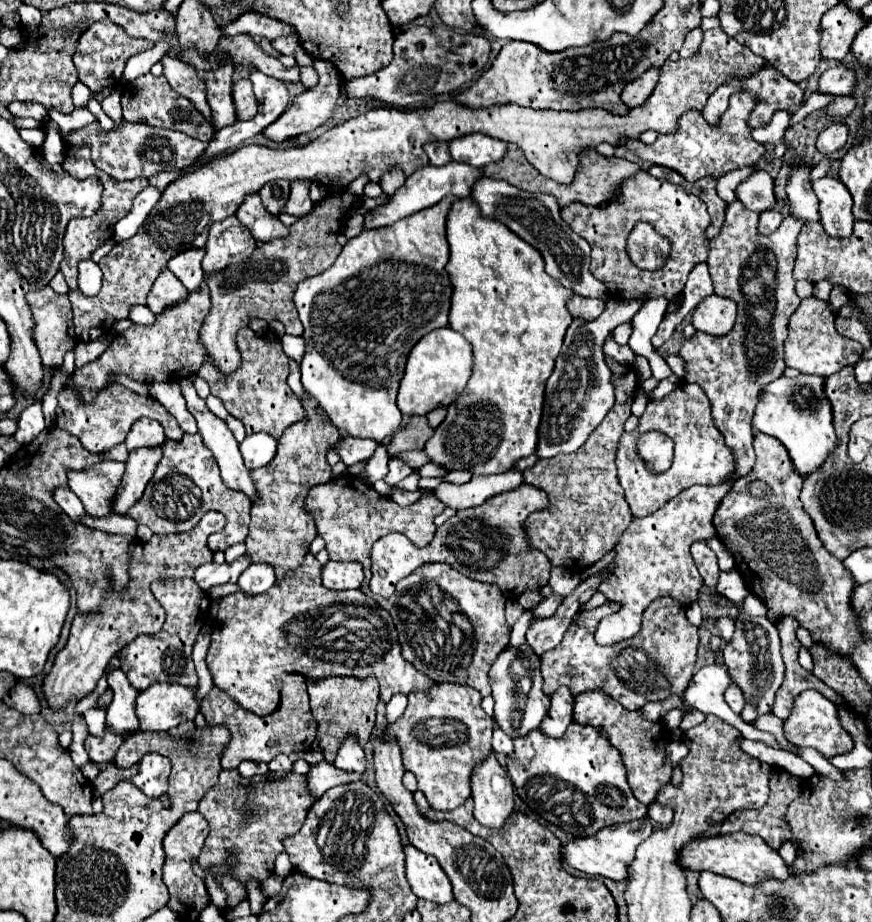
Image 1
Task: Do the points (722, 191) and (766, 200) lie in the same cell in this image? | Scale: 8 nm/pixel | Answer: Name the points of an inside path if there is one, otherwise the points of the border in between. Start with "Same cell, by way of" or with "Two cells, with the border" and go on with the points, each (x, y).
Two cells, with the border (736, 200), (735, 189), (739, 186), (739, 183), (757, 169)

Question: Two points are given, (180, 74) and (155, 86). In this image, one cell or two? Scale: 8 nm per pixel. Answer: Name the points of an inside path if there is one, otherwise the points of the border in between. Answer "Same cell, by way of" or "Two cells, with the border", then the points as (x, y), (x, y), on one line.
Two cells, with the border (162, 74), (167, 78), (173, 91), (191, 101), (196, 112), (199, 112), (209, 123), (213, 124)

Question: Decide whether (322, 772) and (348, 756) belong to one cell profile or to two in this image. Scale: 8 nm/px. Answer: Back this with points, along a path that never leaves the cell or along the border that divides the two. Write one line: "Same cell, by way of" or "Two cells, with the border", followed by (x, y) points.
Two cells, with the border (333, 764), (333, 767), (336, 767), (338, 770), (340, 770), (340, 772), (356, 773), (357, 775), (364, 774)

